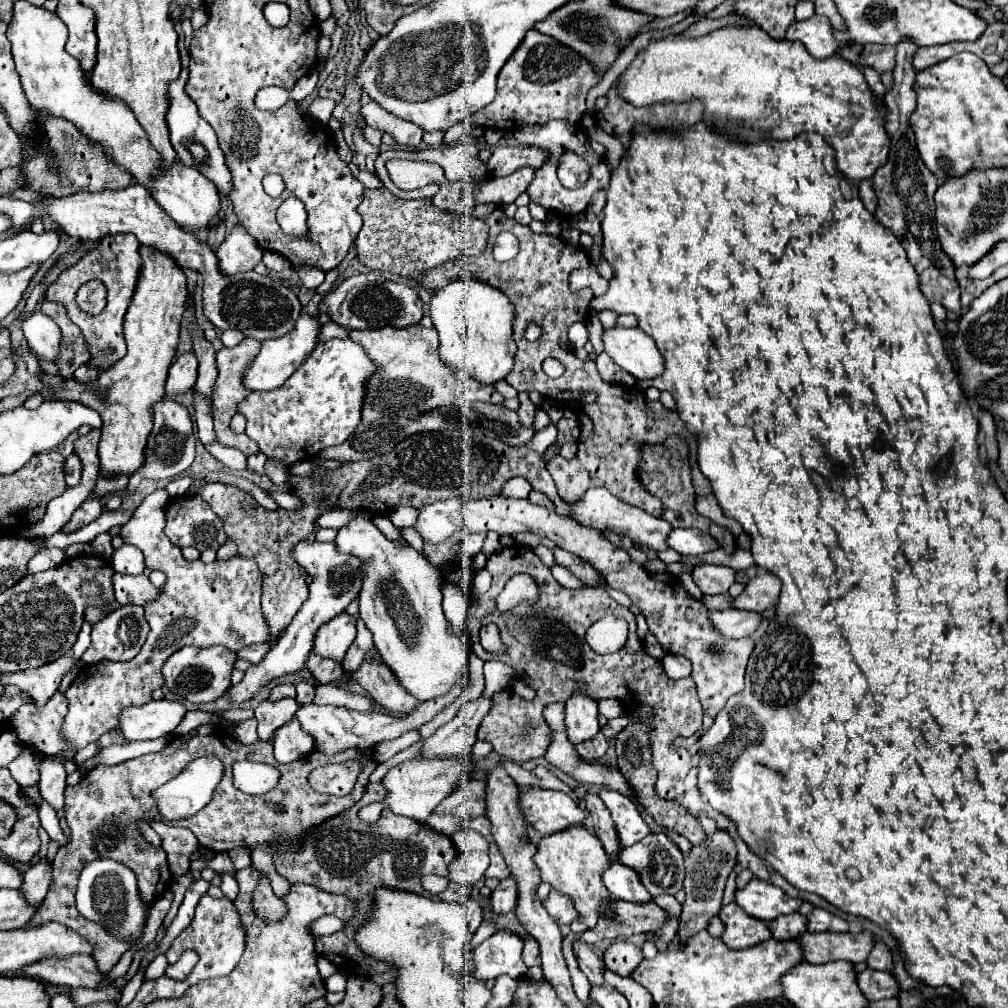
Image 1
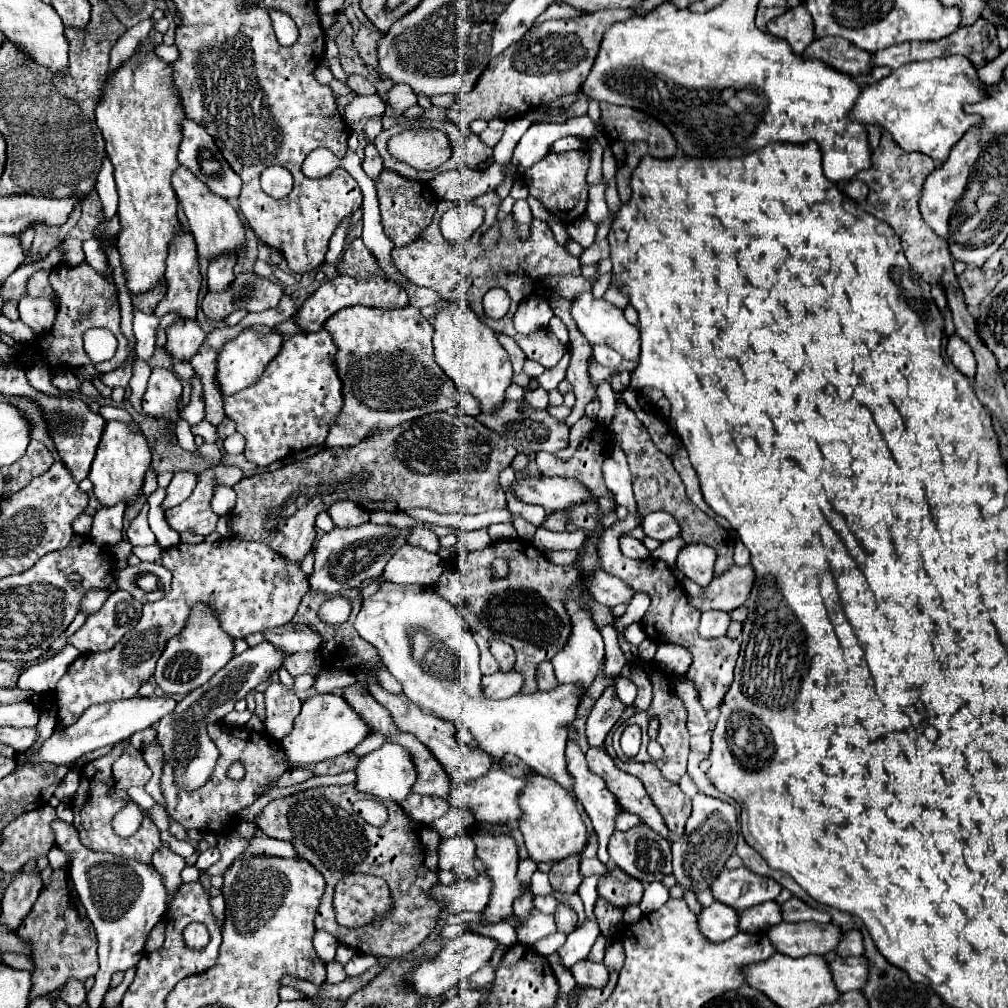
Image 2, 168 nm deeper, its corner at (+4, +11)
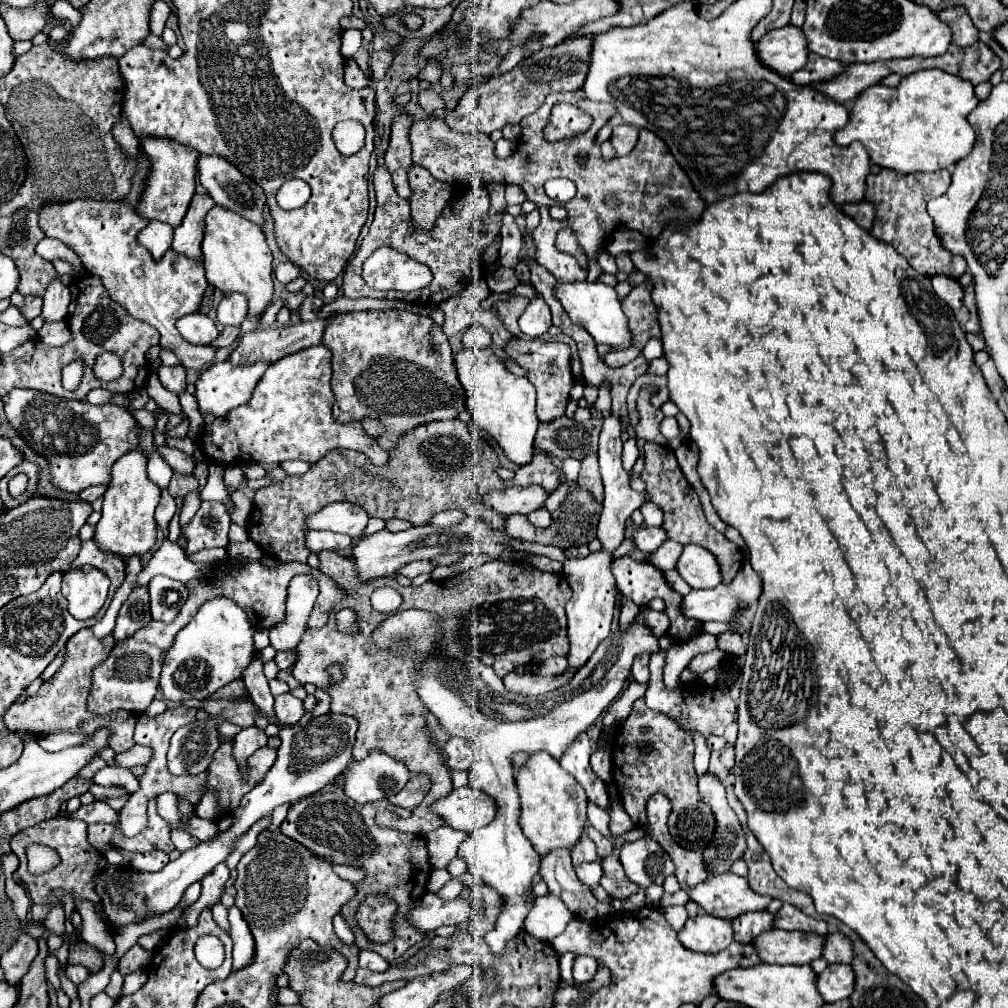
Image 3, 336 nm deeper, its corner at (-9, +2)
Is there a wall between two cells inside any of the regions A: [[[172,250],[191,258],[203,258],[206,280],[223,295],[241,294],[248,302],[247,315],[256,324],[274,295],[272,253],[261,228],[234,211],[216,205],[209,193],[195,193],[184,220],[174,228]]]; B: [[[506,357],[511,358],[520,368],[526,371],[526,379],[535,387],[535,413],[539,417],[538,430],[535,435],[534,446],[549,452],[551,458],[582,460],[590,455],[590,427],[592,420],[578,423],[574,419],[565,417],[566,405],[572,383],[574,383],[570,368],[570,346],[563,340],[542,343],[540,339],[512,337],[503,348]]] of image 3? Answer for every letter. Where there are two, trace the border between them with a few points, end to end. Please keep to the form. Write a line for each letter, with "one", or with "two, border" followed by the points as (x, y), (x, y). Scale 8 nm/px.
A: two, border (215, 205), (204, 216), (203, 235), (200, 239), (200, 254), (202, 257)
B: two, border (563, 416), (559, 416), (546, 424), (539, 423)

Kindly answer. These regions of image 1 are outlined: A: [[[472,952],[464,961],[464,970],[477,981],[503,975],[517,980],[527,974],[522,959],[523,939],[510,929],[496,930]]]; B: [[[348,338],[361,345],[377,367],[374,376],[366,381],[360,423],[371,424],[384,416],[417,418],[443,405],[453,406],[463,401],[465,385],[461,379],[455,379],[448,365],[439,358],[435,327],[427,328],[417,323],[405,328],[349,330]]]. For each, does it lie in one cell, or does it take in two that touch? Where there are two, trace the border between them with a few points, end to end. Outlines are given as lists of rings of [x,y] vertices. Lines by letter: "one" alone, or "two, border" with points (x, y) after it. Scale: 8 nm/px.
A: one
B: one

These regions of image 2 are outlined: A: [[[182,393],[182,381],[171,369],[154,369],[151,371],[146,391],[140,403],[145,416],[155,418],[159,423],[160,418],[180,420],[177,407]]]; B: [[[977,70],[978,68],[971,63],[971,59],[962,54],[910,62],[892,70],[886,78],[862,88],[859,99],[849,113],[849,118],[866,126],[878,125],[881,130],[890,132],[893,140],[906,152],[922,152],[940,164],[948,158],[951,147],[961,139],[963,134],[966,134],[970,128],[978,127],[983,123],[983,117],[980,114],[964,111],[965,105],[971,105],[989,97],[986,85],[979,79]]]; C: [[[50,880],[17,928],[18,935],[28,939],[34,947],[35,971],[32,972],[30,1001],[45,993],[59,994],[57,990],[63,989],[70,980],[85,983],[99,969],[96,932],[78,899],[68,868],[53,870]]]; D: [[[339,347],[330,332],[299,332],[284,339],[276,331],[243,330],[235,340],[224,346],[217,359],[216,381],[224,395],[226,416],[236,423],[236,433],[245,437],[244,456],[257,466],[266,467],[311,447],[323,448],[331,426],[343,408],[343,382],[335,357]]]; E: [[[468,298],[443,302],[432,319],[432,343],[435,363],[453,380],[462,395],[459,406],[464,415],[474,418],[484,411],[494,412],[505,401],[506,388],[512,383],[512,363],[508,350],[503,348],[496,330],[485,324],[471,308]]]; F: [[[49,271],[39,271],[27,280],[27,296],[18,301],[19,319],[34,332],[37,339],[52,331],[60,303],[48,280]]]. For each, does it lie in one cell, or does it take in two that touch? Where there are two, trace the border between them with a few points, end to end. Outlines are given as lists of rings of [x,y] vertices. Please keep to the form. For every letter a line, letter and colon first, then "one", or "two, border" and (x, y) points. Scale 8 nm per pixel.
A: one
B: one
C: one
D: two, border (285, 340), (276, 356), (253, 384), (224, 395)
E: two, border (462, 394), (469, 392), (473, 395), (479, 403), (478, 407), (481, 412)
F: two, border (28, 295), (33, 297), (49, 297), (56, 305)

